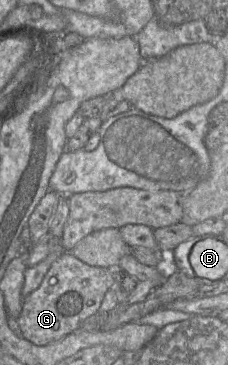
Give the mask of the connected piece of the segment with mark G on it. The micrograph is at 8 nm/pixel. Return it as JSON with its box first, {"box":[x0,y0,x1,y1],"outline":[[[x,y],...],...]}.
{"box":[16,251,116,345],"outline":[[[63,251],[52,263],[39,287],[24,297],[16,320],[18,334],[35,345],[46,345],[81,328],[84,321],[99,311],[105,293],[116,284],[114,270],[91,266]]]}

